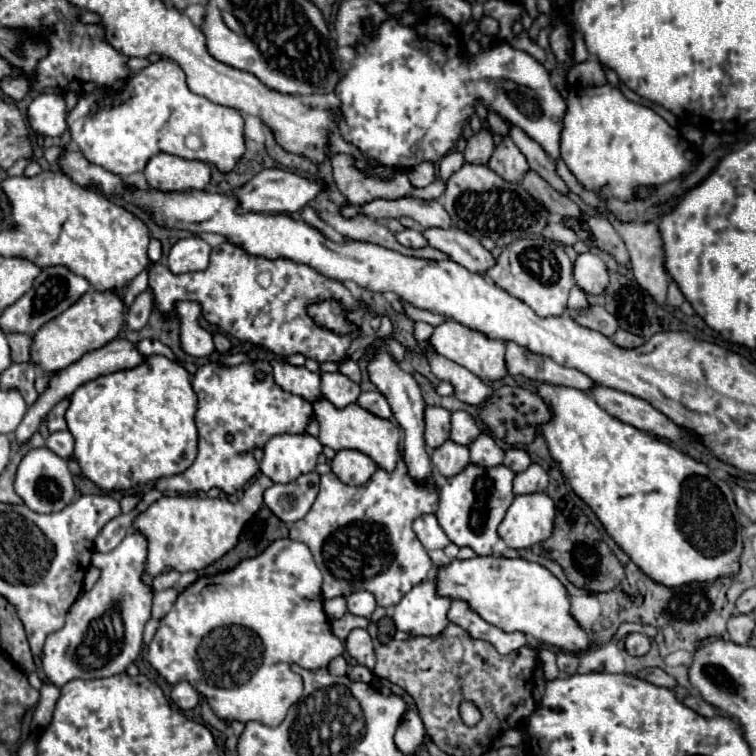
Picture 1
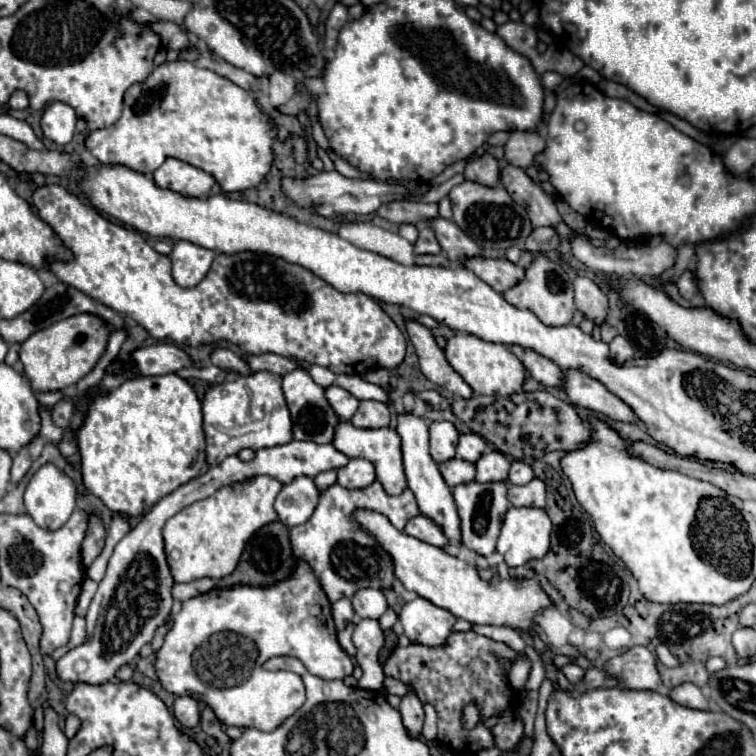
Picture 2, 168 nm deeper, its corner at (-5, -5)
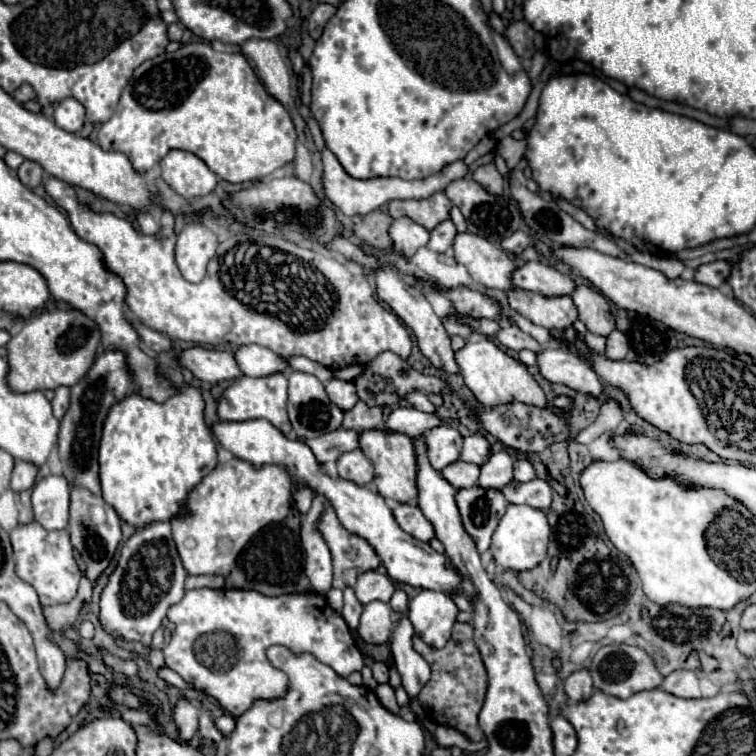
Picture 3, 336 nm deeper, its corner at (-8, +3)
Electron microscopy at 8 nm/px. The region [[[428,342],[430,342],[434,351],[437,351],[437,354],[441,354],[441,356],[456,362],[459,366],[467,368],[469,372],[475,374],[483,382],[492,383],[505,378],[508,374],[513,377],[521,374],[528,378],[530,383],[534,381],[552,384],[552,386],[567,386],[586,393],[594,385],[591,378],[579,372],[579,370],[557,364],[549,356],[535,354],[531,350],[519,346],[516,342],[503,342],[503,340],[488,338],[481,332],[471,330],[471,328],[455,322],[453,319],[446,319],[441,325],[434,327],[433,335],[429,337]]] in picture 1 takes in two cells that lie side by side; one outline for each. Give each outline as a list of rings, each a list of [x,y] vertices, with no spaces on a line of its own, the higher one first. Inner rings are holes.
[[[446,319],[441,325],[434,327],[433,335],[429,337],[428,342],[434,351],[437,351],[437,354],[467,368],[483,382],[492,383],[508,375],[505,363],[506,342],[488,338],[481,332],[471,330],[453,319]]]
[[[506,342],[505,363],[510,376],[525,376],[529,382],[543,382],[552,386],[567,386],[588,393],[594,382],[589,376],[557,364],[549,356],[535,354],[516,342]]]

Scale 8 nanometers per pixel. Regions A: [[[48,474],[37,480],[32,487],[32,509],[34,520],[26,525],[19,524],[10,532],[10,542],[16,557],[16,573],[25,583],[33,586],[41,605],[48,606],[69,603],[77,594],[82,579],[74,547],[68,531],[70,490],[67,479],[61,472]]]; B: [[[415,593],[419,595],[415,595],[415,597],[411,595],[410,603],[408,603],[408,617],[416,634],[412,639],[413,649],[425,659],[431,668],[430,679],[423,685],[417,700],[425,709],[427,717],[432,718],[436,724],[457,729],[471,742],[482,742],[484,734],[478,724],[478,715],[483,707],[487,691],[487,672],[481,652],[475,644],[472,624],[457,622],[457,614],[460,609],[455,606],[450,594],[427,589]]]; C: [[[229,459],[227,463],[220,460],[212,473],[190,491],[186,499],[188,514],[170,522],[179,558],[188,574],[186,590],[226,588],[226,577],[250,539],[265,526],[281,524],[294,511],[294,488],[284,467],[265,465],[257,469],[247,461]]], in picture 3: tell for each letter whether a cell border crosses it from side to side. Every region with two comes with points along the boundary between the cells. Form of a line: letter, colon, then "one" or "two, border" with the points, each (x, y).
A: two, border (34, 520), (47, 529), (67, 528)
B: two, border (456, 621), (452, 626), (447, 642), (441, 648), (433, 648), (416, 635)
C: two, border (188, 576), (220, 574), (225, 578)

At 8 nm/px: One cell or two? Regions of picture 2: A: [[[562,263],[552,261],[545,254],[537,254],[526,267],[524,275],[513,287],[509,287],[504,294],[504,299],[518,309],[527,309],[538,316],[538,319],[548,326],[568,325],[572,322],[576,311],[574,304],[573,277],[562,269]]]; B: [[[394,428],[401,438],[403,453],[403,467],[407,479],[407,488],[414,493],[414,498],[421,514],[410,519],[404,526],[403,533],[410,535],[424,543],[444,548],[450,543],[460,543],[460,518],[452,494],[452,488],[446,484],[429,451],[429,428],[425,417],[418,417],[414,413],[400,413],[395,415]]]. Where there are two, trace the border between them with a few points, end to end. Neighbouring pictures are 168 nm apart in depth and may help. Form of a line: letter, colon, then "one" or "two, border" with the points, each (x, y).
A: one
B: two, border (421, 514), (423, 513), (431, 518), (451, 541)

